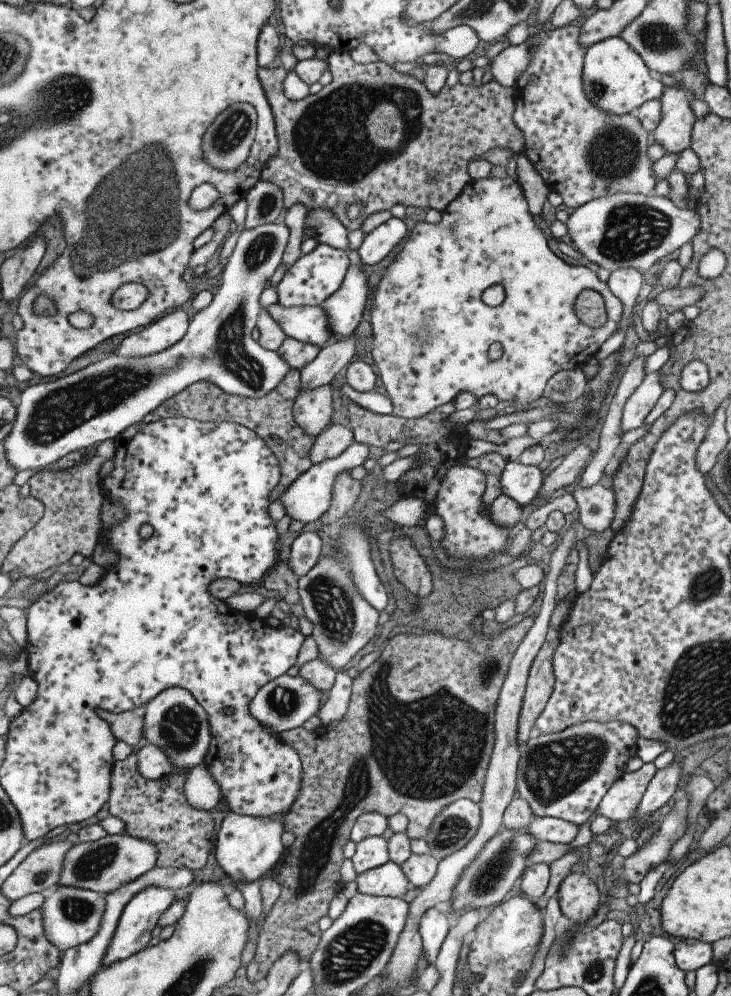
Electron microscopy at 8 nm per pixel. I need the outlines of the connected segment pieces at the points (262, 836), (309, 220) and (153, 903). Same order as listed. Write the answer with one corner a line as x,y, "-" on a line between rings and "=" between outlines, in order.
228,812
216,835
214,850
226,877
234,883
248,883
271,876
285,851
281,839
281,834
286,831
283,823
285,816
260,818
=
318,207
312,209
311,211
307,210
305,216
305,228
304,232
306,234
306,230
312,230
311,234
308,234
306,238
315,238
318,243
326,243
330,246
333,246
337,249
342,249
348,251
348,230
347,228
340,222
340,219
337,218
334,211
329,211
324,207
=
146,887
140,891
122,911
120,920
118,921
116,930
107,946
102,968
109,967
115,962
126,960
129,956
136,954
143,948
147,948
148,942
152,938
152,930
154,926
159,924
158,920
163,912
175,901
175,891
172,889
161,889
158,887

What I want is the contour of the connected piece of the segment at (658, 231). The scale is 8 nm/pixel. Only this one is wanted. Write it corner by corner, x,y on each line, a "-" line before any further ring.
616,193
569,211
565,224
573,246
586,260
610,272
632,267
644,273
664,256
690,243
701,227
701,218
694,210
678,208
668,197

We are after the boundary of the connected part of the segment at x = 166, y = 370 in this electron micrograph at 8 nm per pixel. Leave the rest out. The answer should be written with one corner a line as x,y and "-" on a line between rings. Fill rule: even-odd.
286,223
245,228
240,233
232,255
218,269
222,271
222,285
213,295
210,306
197,312
192,322
189,322
186,334
170,348
145,357
125,357
111,353
109,357
71,375
26,388
20,394
13,429
3,440
9,463
17,472
28,468
44,469
68,453
104,441
113,441
130,425
139,423
148,413
156,410
165,400
198,381
208,381
218,385
225,393
253,399
273,391
291,368
278,352
262,348
258,341
254,341
251,332
257,326
261,313
260,294
264,292
276,268
281,265
288,241
289,228

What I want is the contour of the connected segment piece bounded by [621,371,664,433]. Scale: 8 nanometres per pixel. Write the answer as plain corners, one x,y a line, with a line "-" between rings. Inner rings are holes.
659,371
648,373
644,377
642,384
630,395
624,405
621,416
623,433
642,426
644,418
654,408
658,398
662,396
663,390
663,382

